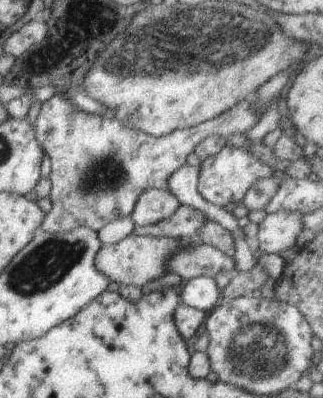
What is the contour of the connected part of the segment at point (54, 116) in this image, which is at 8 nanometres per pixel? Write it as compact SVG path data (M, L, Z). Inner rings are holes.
M55 93L47 102L41 105L34 129L36 130L37 142L41 143L43 152L51 161L51 190L49 198L52 208L44 215L40 230L53 233L66 233L75 230L79 226L88 226L98 231L110 222L127 217L132 214L137 198L141 197L143 190L147 188L167 189L169 176L186 164L187 156L194 152L195 146L205 137L219 136L227 138L235 133L245 133L251 130L261 119L259 114L253 112L253 96L245 98L243 102L235 104L233 108L219 114L210 122L195 125L193 127L177 129L164 137L154 137L133 130L123 120L109 118L109 116L92 115L75 108L71 100L67 100L63 94Z

